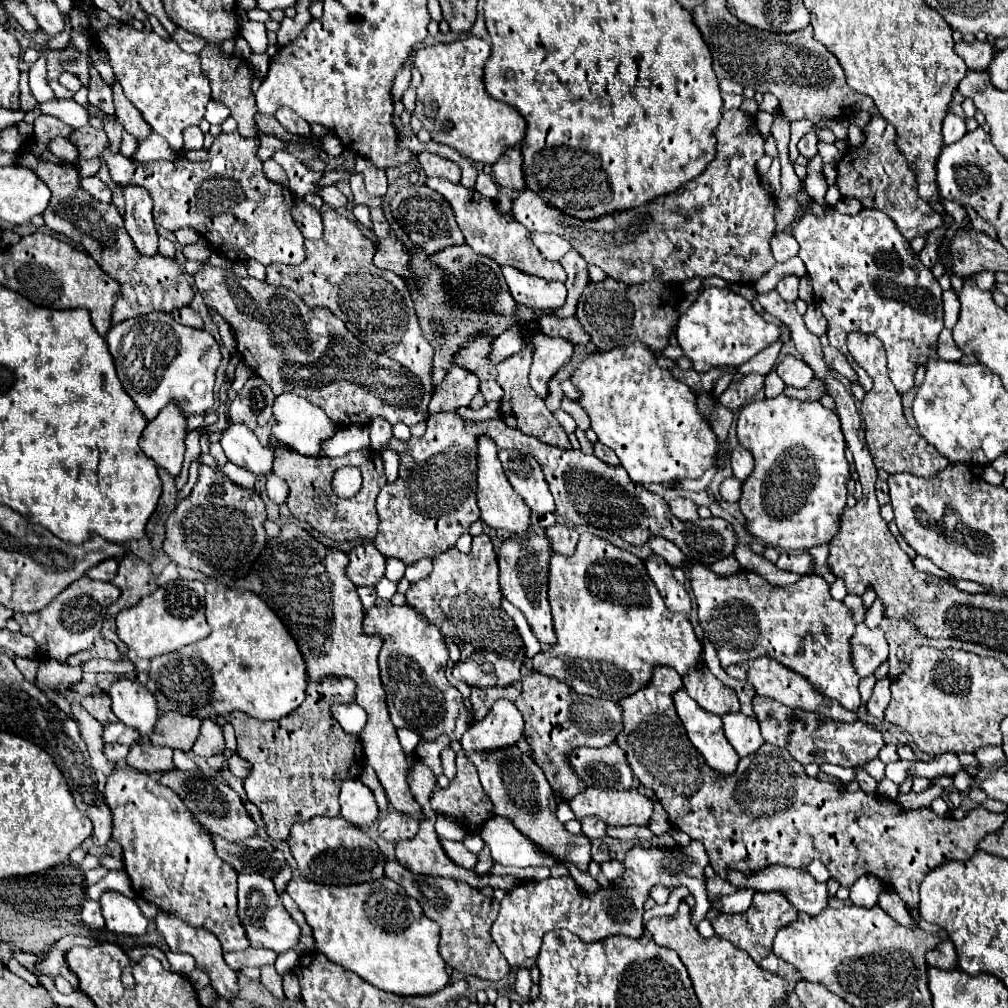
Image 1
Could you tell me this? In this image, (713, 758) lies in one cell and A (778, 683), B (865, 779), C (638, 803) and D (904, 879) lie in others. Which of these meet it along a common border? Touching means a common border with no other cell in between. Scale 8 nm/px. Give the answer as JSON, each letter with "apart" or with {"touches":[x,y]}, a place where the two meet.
{"A":"apart","B":"apart","C":"apart","D":{"touches":[694,745]}}

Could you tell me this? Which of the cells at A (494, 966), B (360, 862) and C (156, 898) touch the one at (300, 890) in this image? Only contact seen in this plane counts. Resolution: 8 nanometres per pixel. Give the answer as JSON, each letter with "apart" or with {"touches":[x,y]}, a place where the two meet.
{"A":{"touches":[424,912]},"B":{"touches":[342,884]},"C":"apart"}

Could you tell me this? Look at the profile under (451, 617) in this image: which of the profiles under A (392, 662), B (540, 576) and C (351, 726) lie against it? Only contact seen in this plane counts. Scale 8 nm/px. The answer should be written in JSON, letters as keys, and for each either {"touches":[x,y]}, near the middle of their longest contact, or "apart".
{"A":{"touches":[427,619]},"B":{"touches":[498,577]},"C":"apart"}

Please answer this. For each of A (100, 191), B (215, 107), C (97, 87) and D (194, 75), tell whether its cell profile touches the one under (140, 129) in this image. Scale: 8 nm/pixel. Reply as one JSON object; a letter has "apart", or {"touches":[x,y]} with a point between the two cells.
{"A":"apart","B":"apart","C":{"touches":[113,100]},"D":{"touches":[134,105]}}

